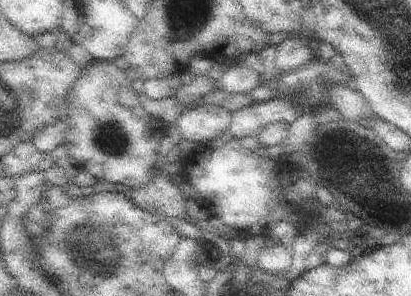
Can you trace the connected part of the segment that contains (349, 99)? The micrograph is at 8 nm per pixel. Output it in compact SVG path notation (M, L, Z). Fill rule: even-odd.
M333 84L329 88L330 102L333 106L347 118L357 124L361 124L368 129L373 128L378 116L371 110L367 100L356 89L347 84Z

